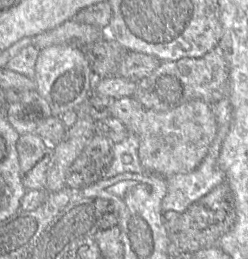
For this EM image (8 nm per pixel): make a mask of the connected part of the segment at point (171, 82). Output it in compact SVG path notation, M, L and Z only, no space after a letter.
M217 45L200 58L181 58L163 61L147 77L137 82L133 96L143 107L155 111L169 111L192 101L202 100L209 105L229 96L229 68Z

